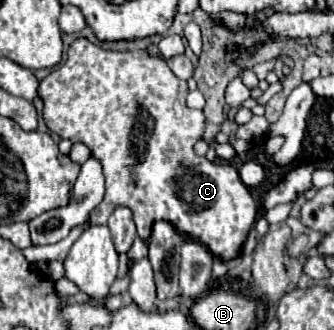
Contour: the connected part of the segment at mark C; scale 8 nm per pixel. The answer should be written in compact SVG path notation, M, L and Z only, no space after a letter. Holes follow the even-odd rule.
M80 38L70 46L66 64L50 72L40 82L38 92L44 102L46 126L60 138L86 144L90 148L90 158L96 158L104 168L106 196L90 212L90 224L106 224L114 208L126 206L132 212L142 240L150 238L150 230L156 220L166 220L180 234L202 242L222 260L234 260L240 256L246 234L256 220L258 203L250 196L236 168L214 164L194 152L194 144L204 136L206 116L202 110L186 106L186 80L180 80L162 56L152 56L146 50L104 50L86 38ZM176 178L186 178L184 186L176 188Z

